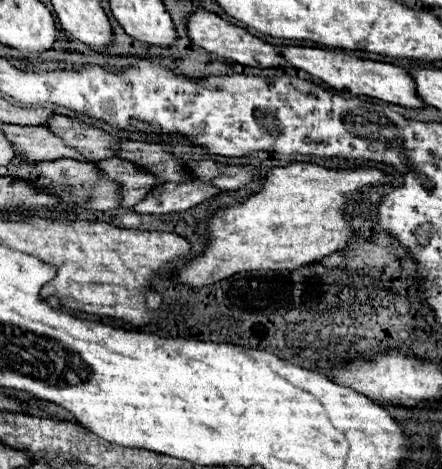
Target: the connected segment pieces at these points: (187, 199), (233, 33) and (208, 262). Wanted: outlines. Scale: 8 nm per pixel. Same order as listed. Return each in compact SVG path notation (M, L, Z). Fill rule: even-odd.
M166 182L156 186L148 198L140 200L134 210L140 214L168 214L168 212L184 212L200 202L220 194L220 188L208 182L184 182L184 184L174 184Z
M198 8L192 14L188 14L186 32L188 32L188 38L190 38L192 44L208 50L210 54L214 54L218 58L234 60L234 62L240 62L244 66L270 68L270 66L280 66L284 62L282 56L280 56L280 52L272 44L268 44L268 42L252 36L248 30L244 30L244 28L240 28L240 26L236 26L236 24L220 18L218 14L204 10L204 8Z
M298 162L272 168L266 184L244 204L216 212L210 218L212 240L208 250L178 270L182 284L202 288L238 272L250 270L296 270L344 250L354 238L348 222L352 208L348 196L358 196L364 186L386 186L392 174L378 168L324 168L314 162Z

